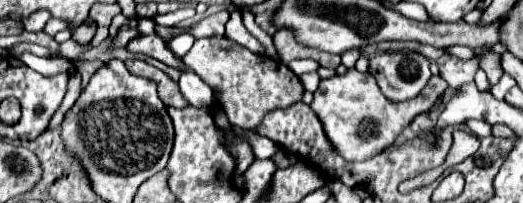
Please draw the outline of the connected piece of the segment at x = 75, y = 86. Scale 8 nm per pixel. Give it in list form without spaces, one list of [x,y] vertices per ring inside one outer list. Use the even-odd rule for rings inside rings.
[[[73,73],[70,75],[67,92],[60,105],[58,112],[54,114],[54,118],[52,118],[52,122],[50,122],[50,126],[48,126],[48,130],[52,130],[52,128],[56,128],[56,126],[60,126],[64,120],[64,116],[66,112],[73,106],[74,102],[81,94],[81,76],[78,73]]]

